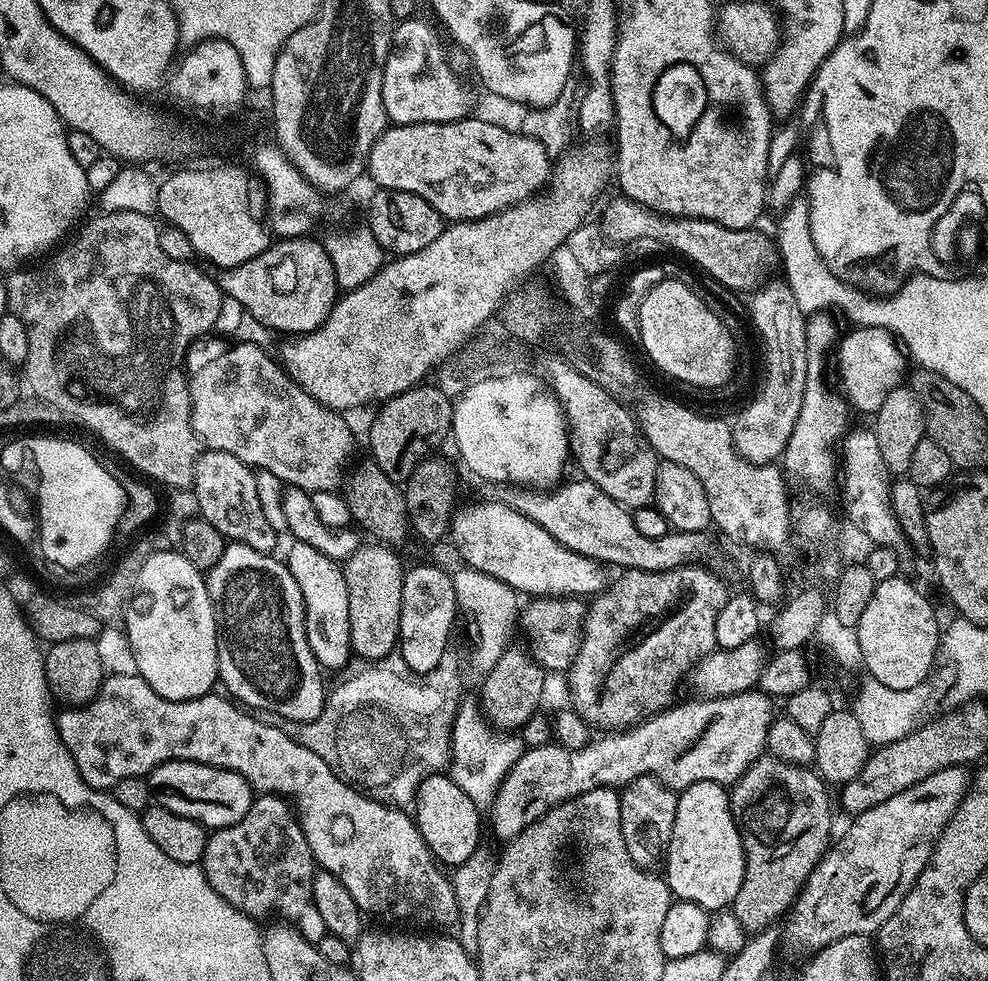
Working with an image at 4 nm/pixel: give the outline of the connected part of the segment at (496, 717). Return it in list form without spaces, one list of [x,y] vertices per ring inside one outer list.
[[[510,646],[494,662],[492,669],[483,677],[484,686],[478,692],[482,699],[485,715],[501,730],[520,730],[532,717],[541,711],[540,699],[544,696],[544,679],[546,673],[539,661],[527,647]]]

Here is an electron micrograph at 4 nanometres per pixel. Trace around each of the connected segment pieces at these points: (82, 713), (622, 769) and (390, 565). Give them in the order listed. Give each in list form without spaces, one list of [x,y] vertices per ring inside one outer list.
[[[120,672],[117,676],[112,676],[112,674],[105,675],[104,678],[104,685],[100,687],[98,690],[98,694],[95,698],[88,701],[86,704],[81,704],[79,706],[68,706],[65,707],[63,710],[64,713],[61,716],[57,715],[55,717],[56,722],[56,729],[58,730],[58,734],[62,738],[62,742],[66,746],[66,750],[70,754],[70,758],[74,758],[74,766],[78,766],[78,774],[82,774],[82,778],[91,788],[98,788],[101,790],[111,790],[115,784],[118,782],[122,782],[122,778],[134,778],[135,776],[142,776],[147,777],[149,772],[154,771],[158,766],[162,766],[166,762],[170,762],[171,760],[189,760],[190,762],[198,762],[199,764],[205,764],[206,766],[214,766],[215,768],[221,768],[222,770],[230,770],[231,772],[237,772],[238,774],[242,774],[242,778],[246,778],[246,782],[250,787],[252,787],[257,793],[260,794],[275,794],[277,796],[283,796],[285,798],[293,798],[292,796],[296,796],[296,800],[294,799],[295,805],[298,807],[298,819],[303,827],[304,830],[304,837],[306,838],[306,842],[310,846],[310,850],[312,851],[312,856],[316,860],[317,865],[323,871],[332,872],[334,874],[334,878],[338,878],[338,882],[342,882],[342,886],[346,886],[346,890],[350,890],[350,898],[354,898],[354,902],[358,902],[358,906],[360,907],[361,912],[364,913],[365,917],[371,918],[372,916],[376,920],[381,920],[381,925],[384,926],[404,926],[400,924],[413,924],[413,929],[416,930],[448,930],[448,927],[459,925],[460,922],[460,911],[458,910],[458,902],[454,898],[454,890],[452,889],[452,882],[449,876],[449,873],[445,871],[443,867],[438,863],[435,856],[432,855],[432,852],[426,846],[426,842],[422,838],[422,834],[418,829],[416,829],[416,822],[415,819],[407,811],[398,809],[398,808],[390,808],[386,804],[380,804],[377,800],[372,799],[371,796],[365,794],[361,789],[347,784],[345,780],[342,778],[338,778],[334,774],[334,770],[330,770],[330,766],[326,766],[326,762],[322,762],[322,758],[318,758],[318,754],[314,754],[314,750],[310,750],[306,746],[302,746],[298,743],[297,740],[293,740],[292,737],[287,736],[286,733],[283,732],[281,728],[276,728],[273,724],[268,724],[261,718],[259,715],[253,714],[251,711],[245,710],[239,703],[233,702],[227,695],[219,694],[220,696],[216,696],[217,694],[209,694],[207,696],[199,696],[198,698],[194,698],[193,700],[167,700],[166,698],[162,698],[162,694],[158,694],[155,692],[150,685],[146,683],[146,681],[141,678],[138,674],[131,674],[132,676],[127,676],[126,673]]]
[[[758,690],[723,696],[722,698],[695,698],[685,704],[673,703],[662,712],[647,717],[639,724],[623,730],[608,730],[588,741],[581,748],[564,748],[549,742],[529,747],[514,762],[506,778],[498,786],[496,796],[490,805],[492,832],[501,842],[513,840],[526,826],[546,815],[556,804],[586,794],[595,788],[619,789],[634,782],[639,776],[657,776],[667,788],[679,794],[694,782],[714,782],[731,786],[758,757],[765,755],[768,746],[768,731],[774,719],[773,701]]]
[[[370,542],[365,543],[359,552],[355,552],[347,560],[343,561],[342,567],[344,569],[344,577],[346,578],[346,594],[350,598],[350,642],[352,643],[353,653],[357,657],[364,660],[378,660],[392,652],[397,651],[398,641],[400,639],[400,615],[402,614],[402,582],[404,581],[404,573],[406,571],[405,565],[400,565],[400,560],[391,552],[393,550],[387,543]]]

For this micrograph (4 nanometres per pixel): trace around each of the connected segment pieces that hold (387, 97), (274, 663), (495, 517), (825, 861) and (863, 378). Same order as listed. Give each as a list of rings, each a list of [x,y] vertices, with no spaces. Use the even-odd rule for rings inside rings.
[[[420,19],[399,21],[392,29],[392,45],[382,74],[382,102],[389,121],[392,124],[425,124],[471,117],[472,92],[467,82],[452,69],[440,41],[441,33],[436,33]]]
[[[228,542],[224,545],[222,558],[218,558],[216,565],[206,573],[210,602],[216,610],[218,680],[221,685],[224,683],[223,691],[245,709],[282,714],[284,720],[313,720],[324,709],[325,673],[314,658],[306,638],[302,590],[298,582],[294,582],[294,574],[290,574],[287,563],[274,557],[245,544]]]
[[[511,503],[508,504],[486,504],[484,506],[472,506],[470,508],[461,507],[459,511],[452,517],[452,526],[450,529],[450,540],[456,543],[456,552],[461,556],[463,563],[467,567],[478,570],[482,574],[490,574],[490,578],[498,578],[498,582],[506,582],[506,586],[510,586],[515,592],[519,592],[528,598],[539,598],[542,596],[575,596],[577,598],[595,598],[600,593],[612,584],[614,580],[613,574],[610,571],[609,565],[604,564],[601,560],[595,560],[590,558],[586,554],[578,554],[574,550],[570,550],[566,546],[562,546],[562,542],[558,542],[558,538],[554,538],[546,530],[542,530],[542,526],[538,526],[538,522],[534,522],[530,518],[526,518],[520,513],[519,508],[513,506]]]
[[[950,766],[946,770],[938,770],[938,774],[930,774],[930,778],[922,778],[922,782],[910,786],[910,790],[902,790],[902,794],[894,794],[894,798],[886,798],[886,802],[878,802],[878,806],[855,817],[848,833],[840,841],[837,839],[834,846],[824,853],[796,899],[791,916],[797,938],[809,944],[812,950],[819,950],[827,944],[838,942],[838,938],[871,937],[879,933],[880,927],[895,914],[898,906],[902,906],[918,874],[922,874],[927,866],[938,838],[946,830],[950,818],[954,818],[969,787],[969,769]]]
[[[859,326],[851,330],[853,332],[848,332],[845,336],[843,333],[839,337],[838,347],[834,352],[836,372],[840,375],[839,391],[855,411],[857,408],[860,412],[874,414],[880,409],[882,402],[886,402],[886,394],[901,387],[906,376],[906,368],[904,372],[906,356],[896,337],[886,330]]]

